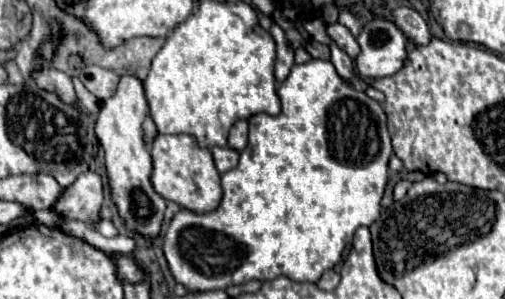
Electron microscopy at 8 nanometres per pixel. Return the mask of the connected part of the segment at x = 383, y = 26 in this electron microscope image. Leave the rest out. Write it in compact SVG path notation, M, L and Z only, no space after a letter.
M370 19L362 27L358 43L362 49L356 59L358 73L362 77L382 79L406 65L412 39L388 19Z

